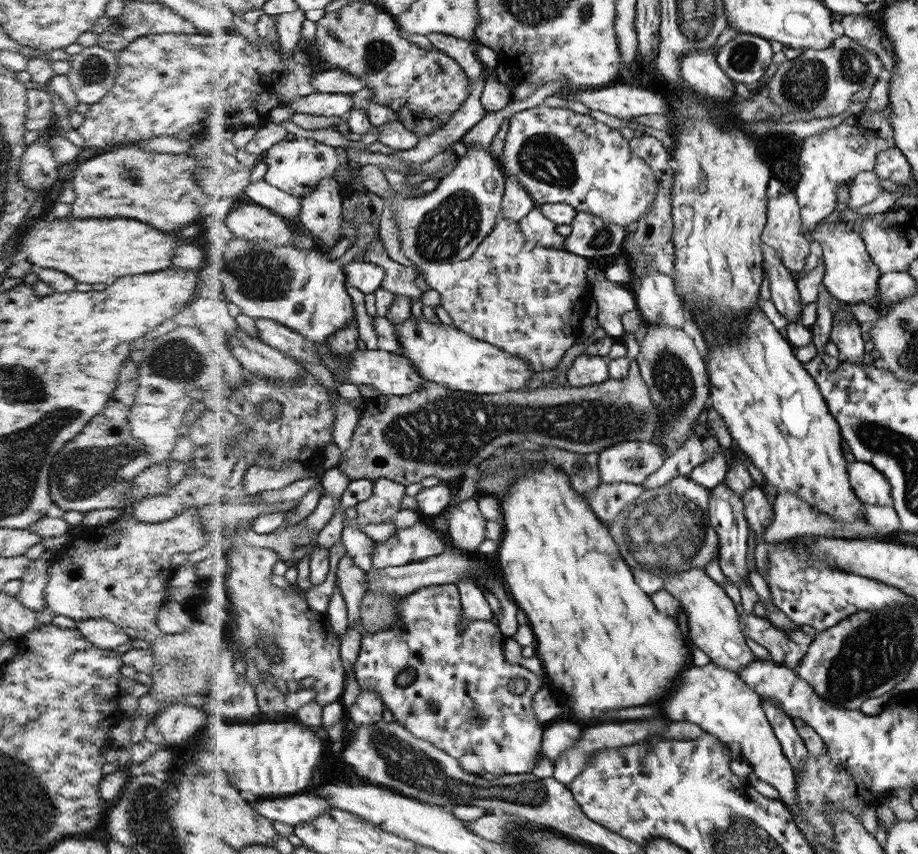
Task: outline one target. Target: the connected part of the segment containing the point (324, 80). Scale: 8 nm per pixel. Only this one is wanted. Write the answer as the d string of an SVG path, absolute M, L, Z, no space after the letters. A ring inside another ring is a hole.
M340 69L315 74L314 86L317 93L355 95L367 88L363 79Z

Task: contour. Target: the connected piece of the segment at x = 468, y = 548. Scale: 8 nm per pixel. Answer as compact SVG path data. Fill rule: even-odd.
M478 496L462 500L458 504L453 504L450 509L450 541L452 544L458 545L460 550L469 555L476 554L480 543L486 538L487 519L484 518L482 511L479 509Z

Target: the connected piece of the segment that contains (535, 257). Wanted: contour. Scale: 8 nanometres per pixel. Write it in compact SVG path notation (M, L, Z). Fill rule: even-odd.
M498 218L490 236L479 245L468 260L454 264L418 264L430 288L442 293L442 305L454 324L474 338L498 346L512 356L524 358L535 373L555 370L566 350L582 337L582 320L587 316L592 299L588 292L586 272L588 258L573 252L538 246L531 243L518 223L508 218Z

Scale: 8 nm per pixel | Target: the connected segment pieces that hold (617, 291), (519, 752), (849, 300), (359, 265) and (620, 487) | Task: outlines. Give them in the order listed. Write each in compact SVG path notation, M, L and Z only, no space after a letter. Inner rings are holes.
M604 268L598 269L592 280L592 294L598 304L599 334L621 340L626 333L621 321L622 313L634 310L635 297L629 287L610 281L604 272Z
M457 584L440 585L429 588L420 588L410 594L410 596L404 597L400 601L400 610L402 610L402 616L406 618L406 627L394 627L392 629L382 629L378 633L366 632L363 640L363 647L358 657L358 664L355 671L355 676L360 683L361 692L368 691L368 689L376 689L382 693L382 699L385 700L386 707L392 710L395 720L403 723L408 727L416 736L424 738L434 745L447 750L452 756L460 759L460 765L463 766L464 771L475 775L483 775L486 772L490 772L496 776L531 773L538 764L540 749L542 749L543 728L544 725L539 722L538 716L534 712L534 700L535 694L542 688L542 682L538 674L534 674L532 670L524 668L520 663L510 663L506 661L504 657L504 640L505 635L500 627L490 620L469 620L464 625L462 618L462 605L460 598L460 587ZM514 678L524 678L528 685L526 691L522 694L514 694L510 691L508 684L510 680Z
M824 218L815 230L810 230L814 241L822 247L825 273L822 283L834 298L847 304L862 304L878 306L880 303L879 280L882 271L872 261L868 254L863 237L852 231L849 224L836 224L836 218Z
M352 261L345 265L348 273L348 286L354 286L367 295L374 294L383 288L386 277L386 268L380 264L366 261Z
M614 482L613 484L600 484L590 498L591 509L599 515L604 522L616 522L622 510L630 508L641 494L648 491L644 486L630 484L629 482Z

